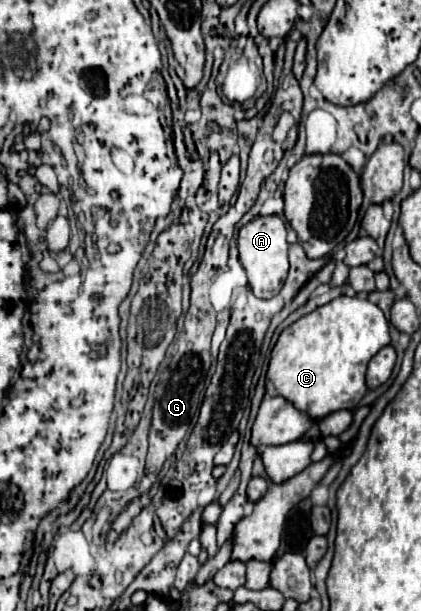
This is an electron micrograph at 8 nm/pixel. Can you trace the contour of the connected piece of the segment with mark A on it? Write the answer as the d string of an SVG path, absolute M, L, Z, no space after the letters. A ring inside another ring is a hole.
M257 216L249 224L245 224L239 230L237 246L239 246L239 260L247 272L249 286L257 298L271 298L279 292L283 286L287 272L289 272L289 262L287 262L287 228L285 222L279 216Z

